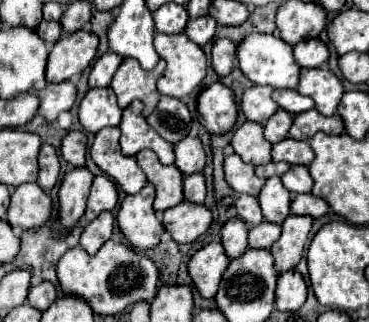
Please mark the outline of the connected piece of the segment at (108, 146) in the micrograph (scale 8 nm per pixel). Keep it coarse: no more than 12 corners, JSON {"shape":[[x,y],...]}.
{"shape":[[103,128],[91,158],[127,194],[147,184],[119,128]]}

